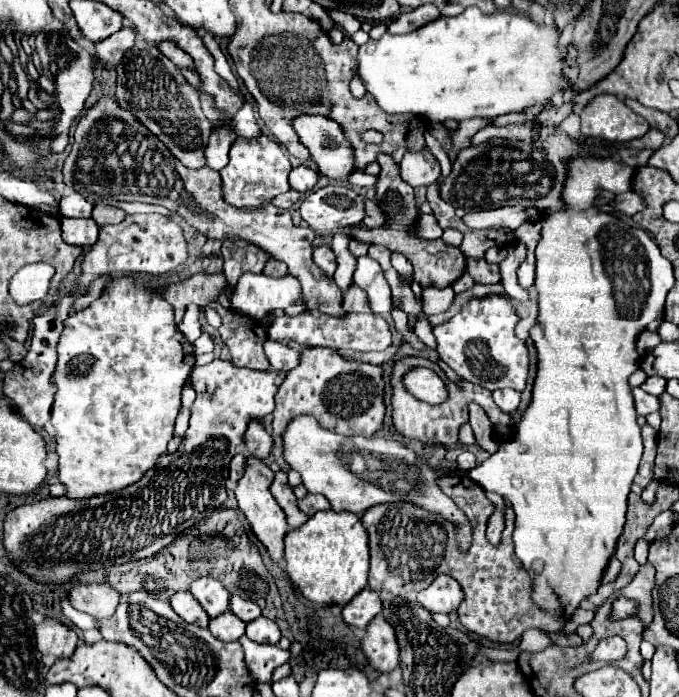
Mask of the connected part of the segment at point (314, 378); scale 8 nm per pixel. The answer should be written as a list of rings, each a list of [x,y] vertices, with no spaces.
[[[308,348],[300,364],[288,372],[278,394],[274,410],[274,434],[280,436],[290,418],[296,414],[314,416],[320,426],[344,436],[372,436],[384,420],[384,380],[382,368],[372,364],[348,362],[332,348]]]

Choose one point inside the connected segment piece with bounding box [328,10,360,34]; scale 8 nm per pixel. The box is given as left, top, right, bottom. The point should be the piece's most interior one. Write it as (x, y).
(347, 21)

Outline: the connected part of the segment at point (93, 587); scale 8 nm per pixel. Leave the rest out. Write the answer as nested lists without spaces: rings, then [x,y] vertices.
[[[78,584],[70,592],[70,604],[96,620],[110,618],[120,604],[120,594],[108,584]]]

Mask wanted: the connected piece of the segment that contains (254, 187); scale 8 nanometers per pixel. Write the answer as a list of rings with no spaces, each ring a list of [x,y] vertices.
[[[260,134],[256,138],[236,136],[228,156],[230,156],[228,166],[220,170],[224,202],[230,202],[232,206],[242,210],[260,210],[264,208],[264,204],[270,204],[278,194],[290,190],[288,174],[292,170],[292,164],[286,158],[280,144],[268,138],[266,134]]]

